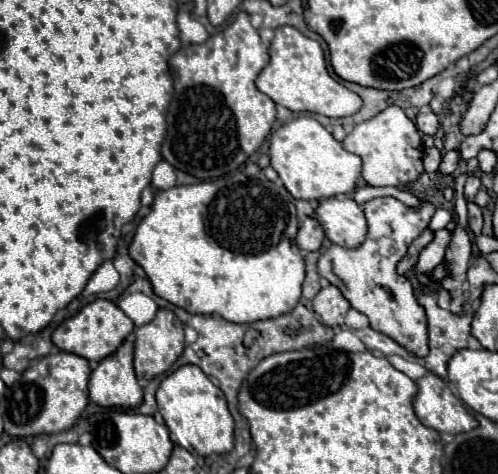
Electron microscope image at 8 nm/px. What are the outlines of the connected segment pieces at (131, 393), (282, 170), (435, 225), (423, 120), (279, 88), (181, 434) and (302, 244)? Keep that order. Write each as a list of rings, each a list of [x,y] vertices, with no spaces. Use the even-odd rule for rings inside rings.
[[[133,343],[123,345],[93,369],[89,379],[89,399],[101,407],[137,407],[143,401],[133,371]]]
[[[297,117],[271,131],[269,137],[271,167],[279,173],[285,189],[295,199],[323,199],[333,195],[351,195],[361,177],[361,159],[343,149],[333,135],[313,117]]]
[[[437,209],[431,223],[429,223],[429,231],[437,231],[437,229],[443,229],[447,227],[447,223],[451,221],[451,213],[445,211],[445,209]]]
[[[423,113],[423,115],[417,115],[415,117],[415,125],[419,131],[423,131],[425,135],[435,135],[437,127],[439,127],[439,121],[435,117],[435,113]]]
[[[295,27],[275,29],[275,37],[269,45],[269,57],[271,61],[259,73],[255,85],[261,93],[271,97],[275,105],[283,105],[295,113],[309,111],[325,117],[347,117],[359,111],[361,97],[327,73],[321,45],[299,33]]]
[[[183,365],[177,371],[173,371],[159,385],[155,397],[173,443],[185,447],[191,455],[201,457],[213,453],[221,455],[233,449],[235,423],[227,409],[227,401],[221,389],[197,365]]]
[[[309,217],[305,219],[301,225],[299,225],[299,231],[297,231],[297,237],[295,237],[295,243],[301,251],[319,251],[321,245],[325,241],[325,233],[321,229],[321,225]]]

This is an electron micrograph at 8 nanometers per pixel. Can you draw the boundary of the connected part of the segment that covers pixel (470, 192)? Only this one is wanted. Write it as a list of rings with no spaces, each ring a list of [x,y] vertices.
[[[469,175],[467,181],[465,181],[465,199],[467,201],[473,201],[475,193],[479,191],[479,187],[481,187],[481,181],[475,175]]]

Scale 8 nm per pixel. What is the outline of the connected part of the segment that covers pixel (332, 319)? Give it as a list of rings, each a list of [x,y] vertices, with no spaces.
[[[329,285],[317,293],[313,299],[313,309],[321,317],[321,321],[329,327],[339,327],[343,325],[345,313],[349,311],[349,301],[343,297],[339,287]]]

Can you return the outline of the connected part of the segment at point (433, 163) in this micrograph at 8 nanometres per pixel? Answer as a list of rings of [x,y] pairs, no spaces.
[[[431,147],[425,151],[423,155],[423,163],[425,163],[425,169],[427,171],[435,171],[441,163],[441,157],[443,157],[443,149],[437,149],[437,147]]]

